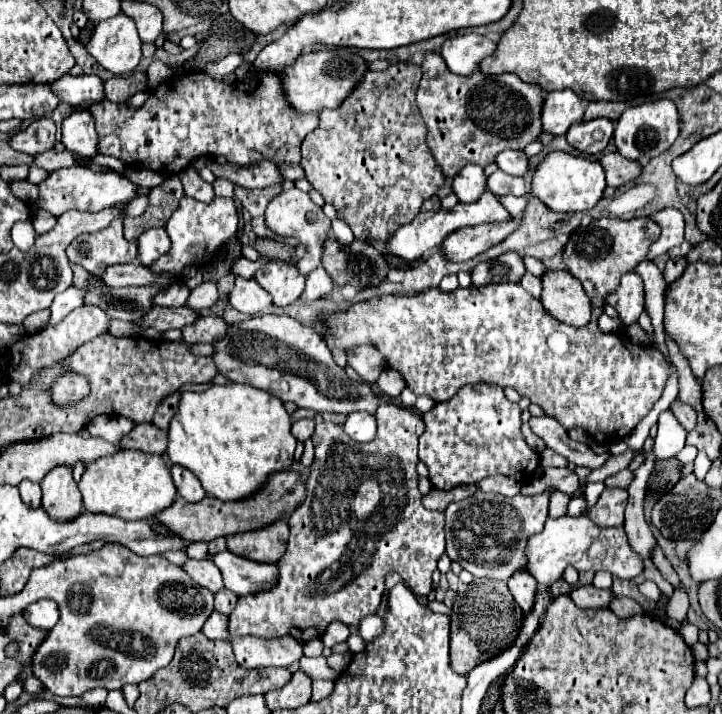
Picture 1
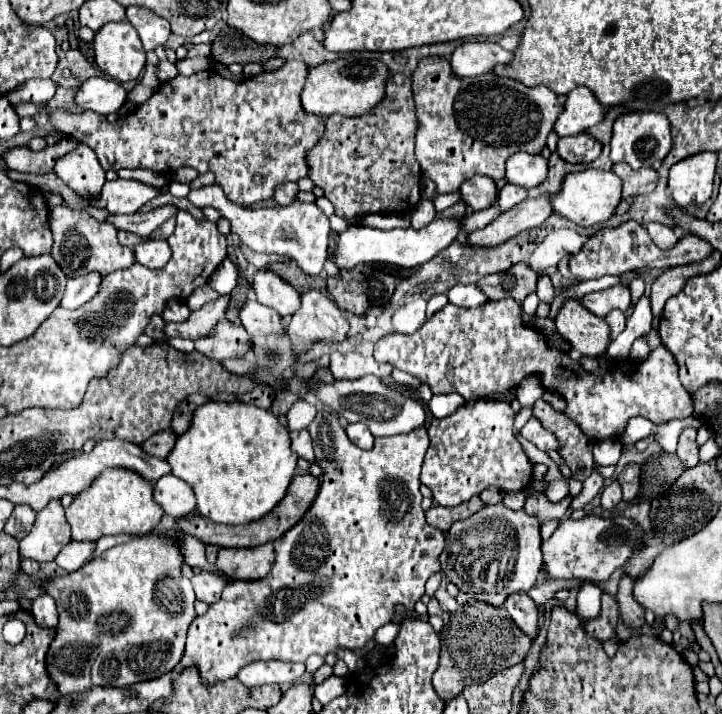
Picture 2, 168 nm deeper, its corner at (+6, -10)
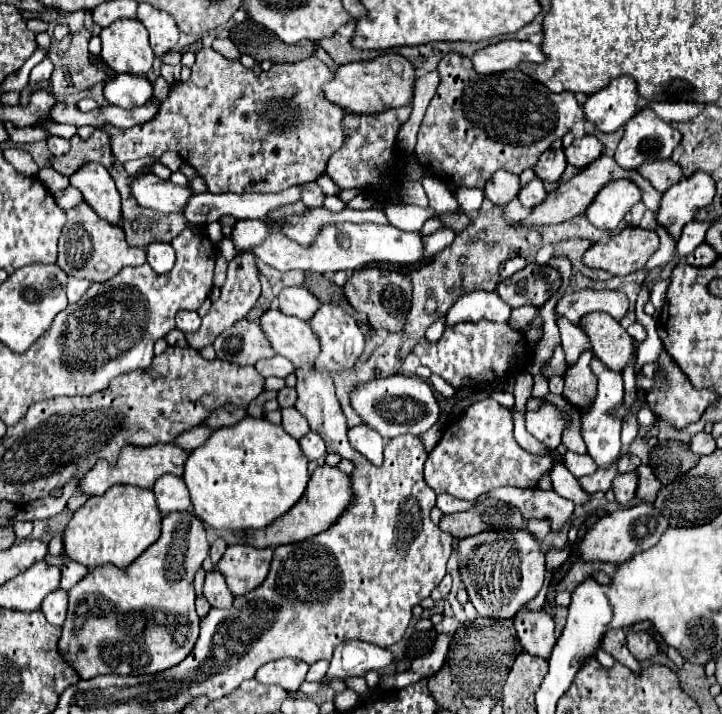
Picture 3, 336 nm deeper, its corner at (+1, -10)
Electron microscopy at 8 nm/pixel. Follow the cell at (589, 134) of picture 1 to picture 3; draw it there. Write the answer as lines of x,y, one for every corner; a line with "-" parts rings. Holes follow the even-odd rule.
583,136
581,140
575,140
569,148
565,148
567,162
581,170
589,166
593,160
597,160
601,152
603,152
603,144
597,140
597,136

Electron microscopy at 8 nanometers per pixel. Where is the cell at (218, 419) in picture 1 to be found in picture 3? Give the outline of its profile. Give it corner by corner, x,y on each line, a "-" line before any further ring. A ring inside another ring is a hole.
247,416
233,428
219,428
205,446
193,450
183,480
189,488
195,514
217,530
257,530
291,510
303,496
309,472
299,442
281,426
265,418

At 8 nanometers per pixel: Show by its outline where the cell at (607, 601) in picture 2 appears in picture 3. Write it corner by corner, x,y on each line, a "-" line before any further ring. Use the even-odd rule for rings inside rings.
609,630
609,632
605,634
605,638
603,638
601,648
603,648
605,652
609,652
609,654
615,658
615,662
627,666
631,672
637,672
637,674
641,672
639,662
637,662
637,660
629,654
629,650
627,650
625,630

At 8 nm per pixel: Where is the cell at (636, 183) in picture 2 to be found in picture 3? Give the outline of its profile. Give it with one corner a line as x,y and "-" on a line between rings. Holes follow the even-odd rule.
657,160
651,164
643,164
639,168
641,176
647,178
657,192
665,192
669,186
677,184
683,178
683,170
673,160

